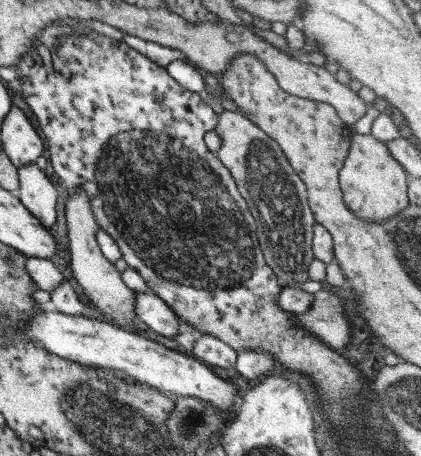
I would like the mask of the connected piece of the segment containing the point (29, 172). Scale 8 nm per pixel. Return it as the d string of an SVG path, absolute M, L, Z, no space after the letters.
M35 162L18 169L20 188L18 199L23 206L39 219L39 222L52 231L57 220L57 190L51 179Z

